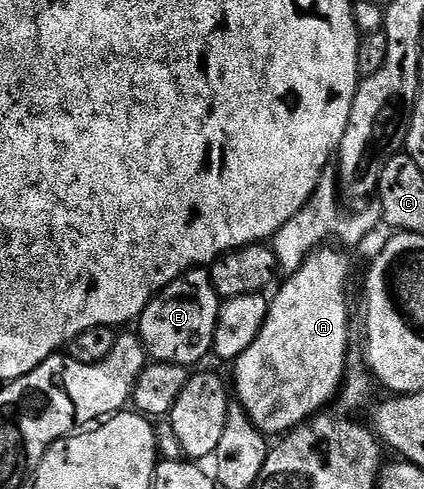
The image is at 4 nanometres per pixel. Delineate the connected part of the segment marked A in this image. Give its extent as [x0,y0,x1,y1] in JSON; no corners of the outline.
[231,248,349,436]

